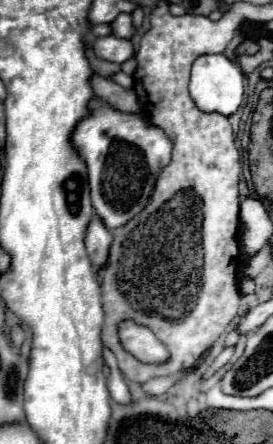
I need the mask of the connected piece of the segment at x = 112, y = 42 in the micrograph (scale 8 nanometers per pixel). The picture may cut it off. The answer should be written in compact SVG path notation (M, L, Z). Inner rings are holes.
M115 35L107 37L97 37L93 41L93 51L99 59L113 61L117 65L125 63L129 57L133 57L133 45L129 39L119 39Z

